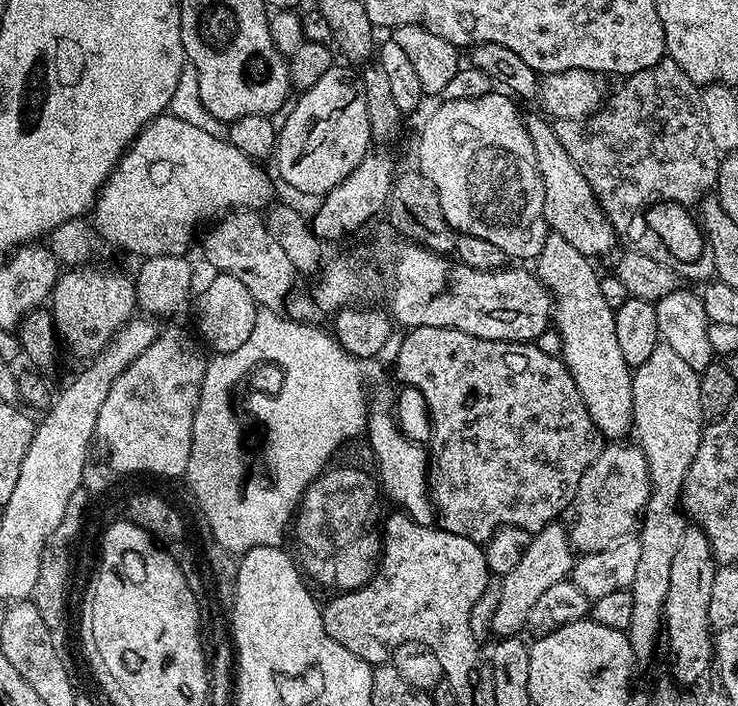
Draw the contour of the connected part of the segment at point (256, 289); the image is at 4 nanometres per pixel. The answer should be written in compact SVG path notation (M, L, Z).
M232 210L209 228L212 229L204 236L204 256L216 267L215 271L238 278L260 308L280 312L296 284L298 273L281 243L267 228L265 217L256 210Z

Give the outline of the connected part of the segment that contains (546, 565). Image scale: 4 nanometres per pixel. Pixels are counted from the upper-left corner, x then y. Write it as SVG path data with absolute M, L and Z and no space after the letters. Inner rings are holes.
M553 522L534 533L525 553L518 561L518 566L504 574L499 581L501 597L498 598L497 610L494 611L491 631L500 638L523 633L530 610L534 610L543 592L571 577L573 559L574 549L572 543L568 541L568 531L565 530L563 523Z

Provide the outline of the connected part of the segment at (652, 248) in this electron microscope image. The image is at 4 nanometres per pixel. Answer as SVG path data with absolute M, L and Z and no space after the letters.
M670 59L658 61L646 70L638 70L623 81L616 93L587 120L561 120L555 125L558 138L570 154L574 166L582 170L582 178L590 182L605 216L612 223L612 231L624 240L633 252L641 252L662 266L670 266L677 277L708 282L716 275L714 254L704 238L698 212L701 200L715 189L718 166L722 159L700 112L697 85Z

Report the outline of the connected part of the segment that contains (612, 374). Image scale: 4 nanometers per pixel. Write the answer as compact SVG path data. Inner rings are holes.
M549 231L546 242L542 242L540 255L535 257L534 271L543 282L545 288L552 293L554 305L554 332L560 335L561 348L558 349L565 366L574 378L574 386L578 386L578 394L582 394L582 402L586 402L586 410L601 436L608 442L620 442L624 435L632 432L632 374L626 358L622 358L622 349L618 346L618 334L614 330L615 311L606 306L602 298L601 277L592 269L593 261L582 255L562 234Z

